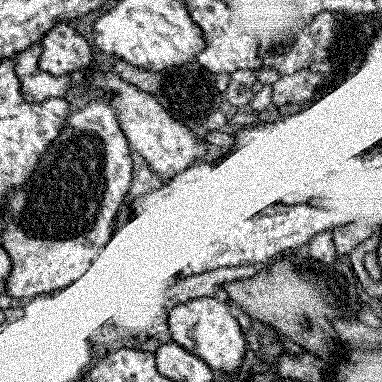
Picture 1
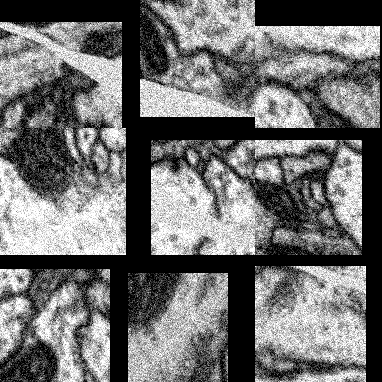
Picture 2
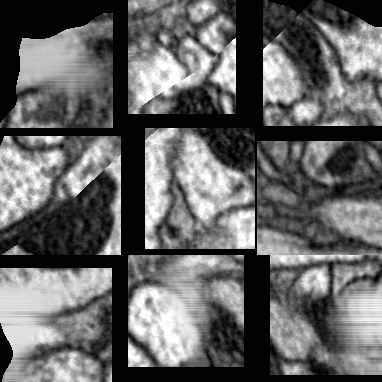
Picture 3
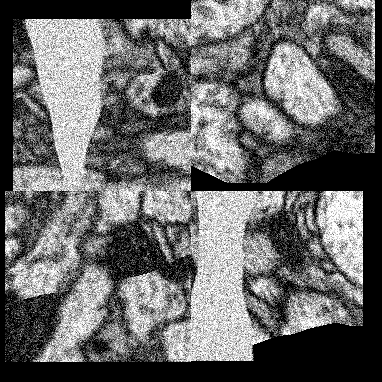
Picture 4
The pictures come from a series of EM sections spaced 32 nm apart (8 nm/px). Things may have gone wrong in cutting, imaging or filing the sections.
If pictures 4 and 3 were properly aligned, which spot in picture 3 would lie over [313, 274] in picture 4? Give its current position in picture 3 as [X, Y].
[357, 362]

